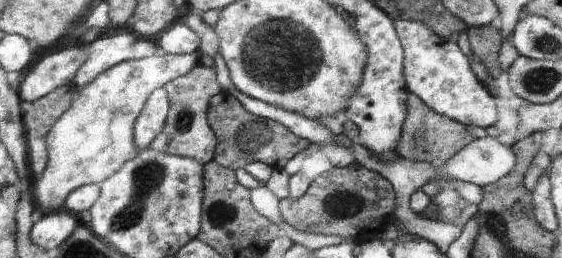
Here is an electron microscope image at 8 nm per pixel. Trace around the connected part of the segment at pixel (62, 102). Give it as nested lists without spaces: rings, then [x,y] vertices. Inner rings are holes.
[[[65,85],[38,98],[25,109],[31,166],[37,178],[47,166],[47,133],[53,123],[69,108],[74,95],[71,85]]]

